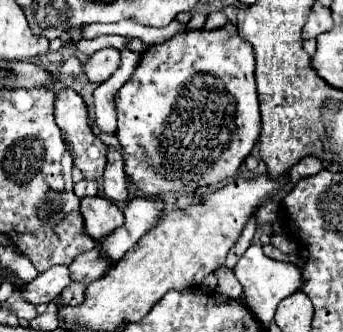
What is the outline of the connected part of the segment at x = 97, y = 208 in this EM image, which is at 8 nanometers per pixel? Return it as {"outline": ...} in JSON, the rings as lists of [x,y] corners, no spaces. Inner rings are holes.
{"outline":[[[95,196],[81,200],[81,214],[85,218],[85,230],[93,240],[101,240],[111,234],[115,228],[123,226],[123,212],[115,202]]]}

